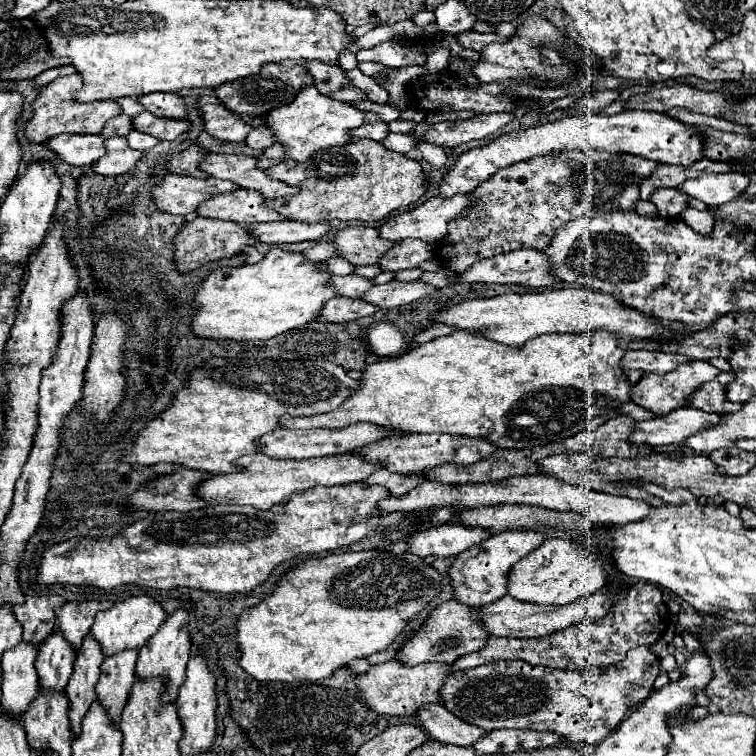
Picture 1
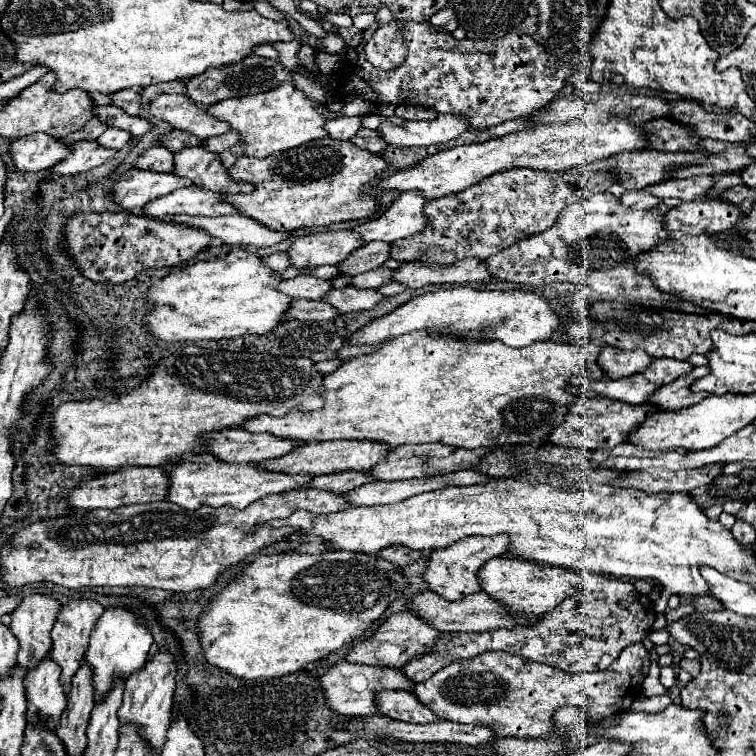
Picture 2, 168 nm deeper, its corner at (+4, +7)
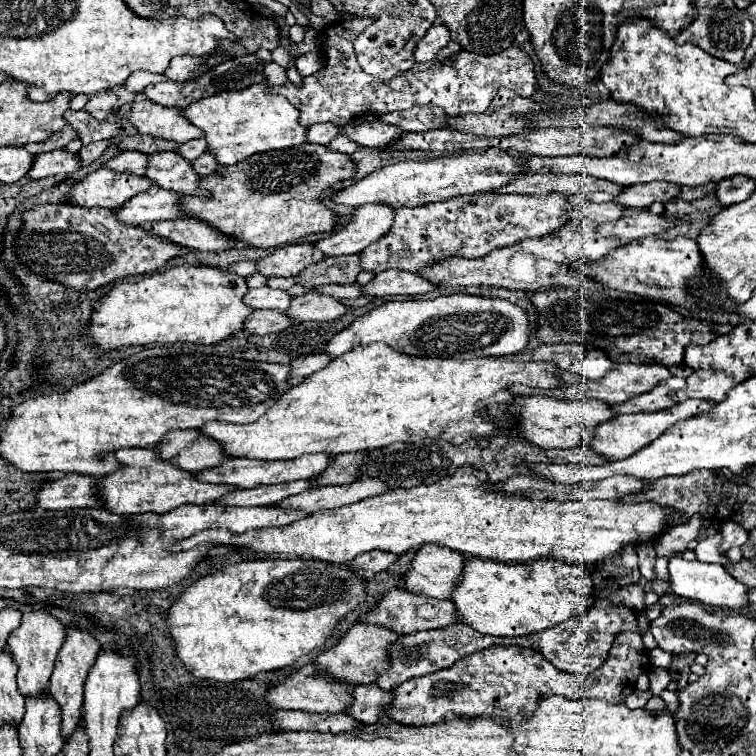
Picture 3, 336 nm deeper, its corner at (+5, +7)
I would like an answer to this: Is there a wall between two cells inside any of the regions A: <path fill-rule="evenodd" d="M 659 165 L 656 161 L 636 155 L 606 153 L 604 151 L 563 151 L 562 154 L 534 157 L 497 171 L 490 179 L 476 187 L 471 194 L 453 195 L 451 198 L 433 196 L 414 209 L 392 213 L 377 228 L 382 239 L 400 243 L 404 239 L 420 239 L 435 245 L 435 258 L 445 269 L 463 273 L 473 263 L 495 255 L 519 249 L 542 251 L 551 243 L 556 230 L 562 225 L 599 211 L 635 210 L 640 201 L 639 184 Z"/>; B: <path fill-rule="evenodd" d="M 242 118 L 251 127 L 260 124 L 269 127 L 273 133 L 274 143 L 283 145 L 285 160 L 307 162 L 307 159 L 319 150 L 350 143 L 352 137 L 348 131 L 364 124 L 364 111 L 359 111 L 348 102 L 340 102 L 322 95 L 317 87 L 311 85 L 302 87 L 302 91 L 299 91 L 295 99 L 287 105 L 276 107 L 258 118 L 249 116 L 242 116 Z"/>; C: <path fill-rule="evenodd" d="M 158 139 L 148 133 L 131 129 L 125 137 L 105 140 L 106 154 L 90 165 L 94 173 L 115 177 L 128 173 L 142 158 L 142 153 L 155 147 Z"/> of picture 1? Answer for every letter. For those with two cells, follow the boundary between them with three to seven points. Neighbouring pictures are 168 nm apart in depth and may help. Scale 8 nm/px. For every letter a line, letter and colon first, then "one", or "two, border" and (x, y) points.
A: two, border (470, 194), (473, 200), (471, 204), (461, 215), (447, 224), (445, 237), (435, 245)
B: one
C: two, border (125, 137), (124, 139), (129, 146), (142, 152)

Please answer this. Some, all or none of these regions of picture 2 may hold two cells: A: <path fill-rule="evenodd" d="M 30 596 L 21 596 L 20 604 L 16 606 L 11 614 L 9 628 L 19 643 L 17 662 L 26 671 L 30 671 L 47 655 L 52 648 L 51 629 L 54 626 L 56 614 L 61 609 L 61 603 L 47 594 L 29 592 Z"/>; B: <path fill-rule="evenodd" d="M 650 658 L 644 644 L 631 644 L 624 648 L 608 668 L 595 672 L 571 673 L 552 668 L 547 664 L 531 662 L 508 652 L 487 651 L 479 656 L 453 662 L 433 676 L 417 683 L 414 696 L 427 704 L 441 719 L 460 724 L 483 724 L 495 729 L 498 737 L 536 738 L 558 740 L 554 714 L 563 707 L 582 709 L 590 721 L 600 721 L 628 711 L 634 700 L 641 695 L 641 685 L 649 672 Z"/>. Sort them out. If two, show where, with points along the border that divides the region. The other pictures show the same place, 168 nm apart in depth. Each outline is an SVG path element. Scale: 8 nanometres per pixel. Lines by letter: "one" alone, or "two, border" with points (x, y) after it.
A: one
B: one

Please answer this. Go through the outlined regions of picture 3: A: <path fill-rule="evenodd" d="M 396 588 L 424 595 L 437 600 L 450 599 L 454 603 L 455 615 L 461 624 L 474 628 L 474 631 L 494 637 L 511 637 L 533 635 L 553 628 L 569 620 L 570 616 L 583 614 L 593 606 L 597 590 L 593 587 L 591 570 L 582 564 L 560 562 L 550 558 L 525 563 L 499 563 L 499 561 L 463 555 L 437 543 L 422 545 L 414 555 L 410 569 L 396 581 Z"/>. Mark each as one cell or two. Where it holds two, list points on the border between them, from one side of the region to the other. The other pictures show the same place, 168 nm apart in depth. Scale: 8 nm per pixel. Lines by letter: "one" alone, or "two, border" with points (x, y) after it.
A: two, border (464, 555), (458, 580), (454, 584), (449, 598)

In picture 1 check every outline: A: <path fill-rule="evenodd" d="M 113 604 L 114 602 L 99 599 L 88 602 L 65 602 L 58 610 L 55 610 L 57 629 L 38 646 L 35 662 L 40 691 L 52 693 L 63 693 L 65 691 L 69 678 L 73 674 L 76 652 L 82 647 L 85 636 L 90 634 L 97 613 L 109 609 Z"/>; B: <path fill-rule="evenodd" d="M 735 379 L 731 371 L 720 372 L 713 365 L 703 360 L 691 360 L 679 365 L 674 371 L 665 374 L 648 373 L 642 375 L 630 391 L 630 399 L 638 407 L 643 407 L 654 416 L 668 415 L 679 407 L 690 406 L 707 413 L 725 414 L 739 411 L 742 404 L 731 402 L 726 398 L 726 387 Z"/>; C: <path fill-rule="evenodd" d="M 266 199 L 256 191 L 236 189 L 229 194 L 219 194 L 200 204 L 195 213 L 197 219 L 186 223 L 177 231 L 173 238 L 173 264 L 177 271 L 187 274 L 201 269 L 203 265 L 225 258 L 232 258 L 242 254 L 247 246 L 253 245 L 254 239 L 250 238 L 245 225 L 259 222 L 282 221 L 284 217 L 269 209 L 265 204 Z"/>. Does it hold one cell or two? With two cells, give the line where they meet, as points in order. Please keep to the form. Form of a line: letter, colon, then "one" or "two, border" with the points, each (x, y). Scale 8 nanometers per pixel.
A: two, border (57, 628), (66, 640), (75, 652)
B: two, border (720, 372), (716, 377), (705, 381), (688, 398), (688, 405)
C: two, border (198, 217), (230, 220), (244, 225)

